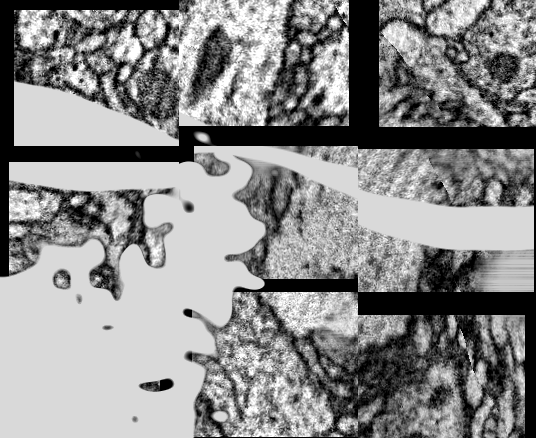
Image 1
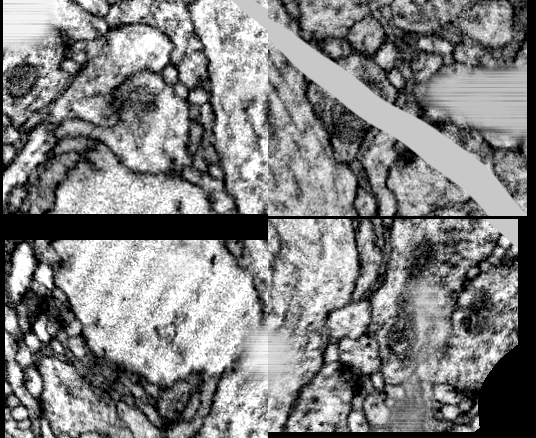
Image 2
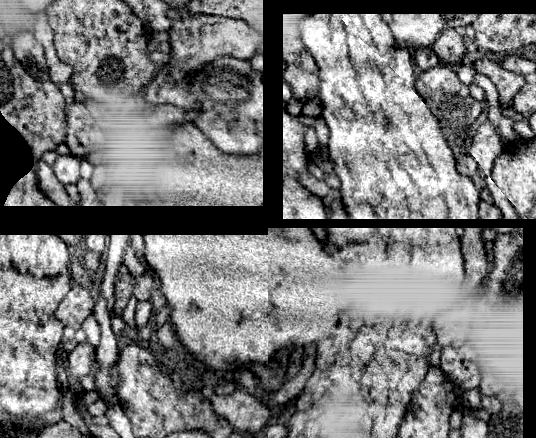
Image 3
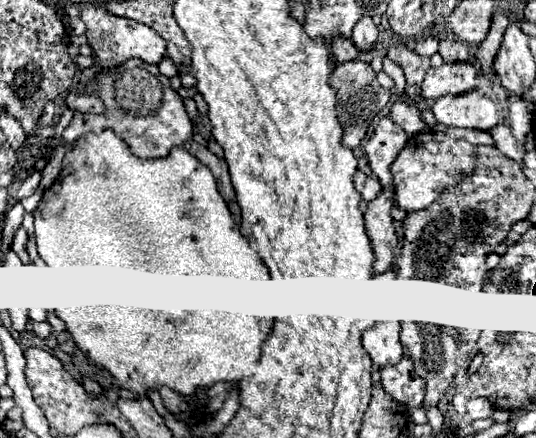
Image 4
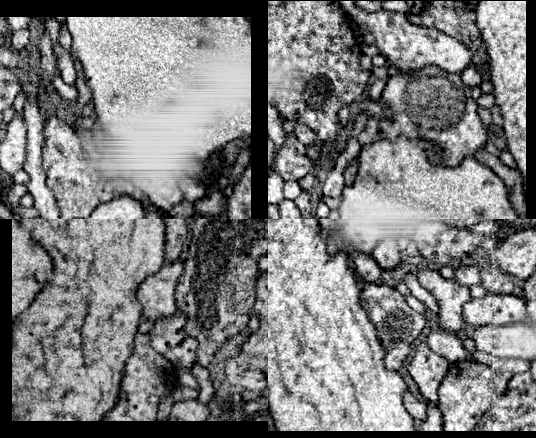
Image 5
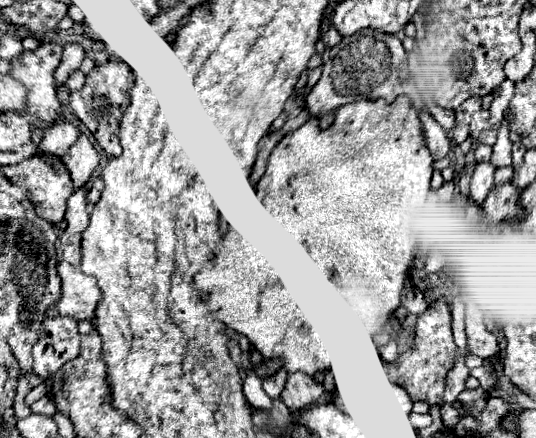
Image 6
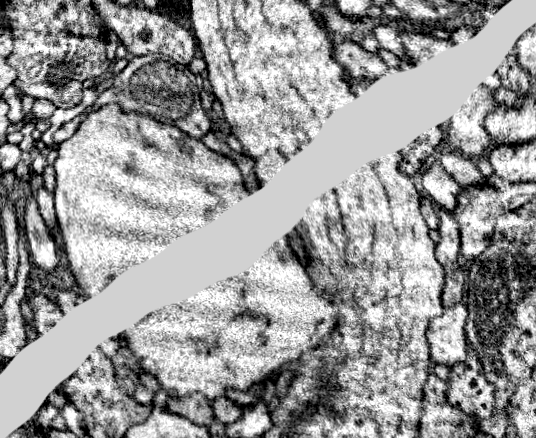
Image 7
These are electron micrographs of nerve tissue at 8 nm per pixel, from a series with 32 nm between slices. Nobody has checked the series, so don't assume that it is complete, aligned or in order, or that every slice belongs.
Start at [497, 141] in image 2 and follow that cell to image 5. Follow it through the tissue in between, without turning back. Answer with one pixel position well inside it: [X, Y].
[513, 366]

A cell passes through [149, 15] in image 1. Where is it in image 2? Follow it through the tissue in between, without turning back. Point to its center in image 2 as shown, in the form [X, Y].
[367, 36]

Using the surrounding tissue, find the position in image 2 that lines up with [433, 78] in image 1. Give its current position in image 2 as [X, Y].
[96, 93]

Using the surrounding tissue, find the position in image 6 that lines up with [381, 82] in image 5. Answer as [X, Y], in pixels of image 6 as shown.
[409, 51]

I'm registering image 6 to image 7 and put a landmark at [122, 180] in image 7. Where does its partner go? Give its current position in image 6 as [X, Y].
[364, 179]

